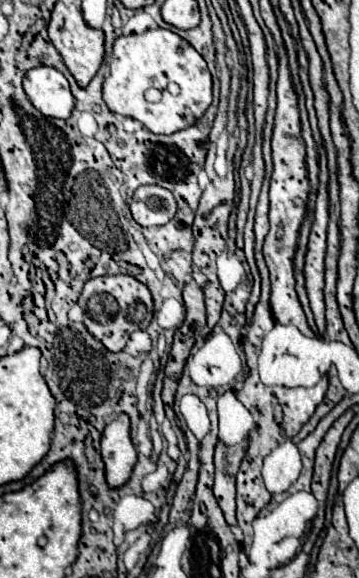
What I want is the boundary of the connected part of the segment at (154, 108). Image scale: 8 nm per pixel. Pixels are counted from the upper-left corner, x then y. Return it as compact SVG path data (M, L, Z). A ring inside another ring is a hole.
M155 28L155 30L147 30L143 34L119 36L113 44L109 68L111 68L111 74L103 82L103 100L105 100L107 108L115 114L129 116L129 118L143 122L145 128L155 134L173 134L173 132L185 130L185 128L193 126L211 106L213 80L207 70L207 62L187 40L183 40L181 36L177 36L171 30Z

